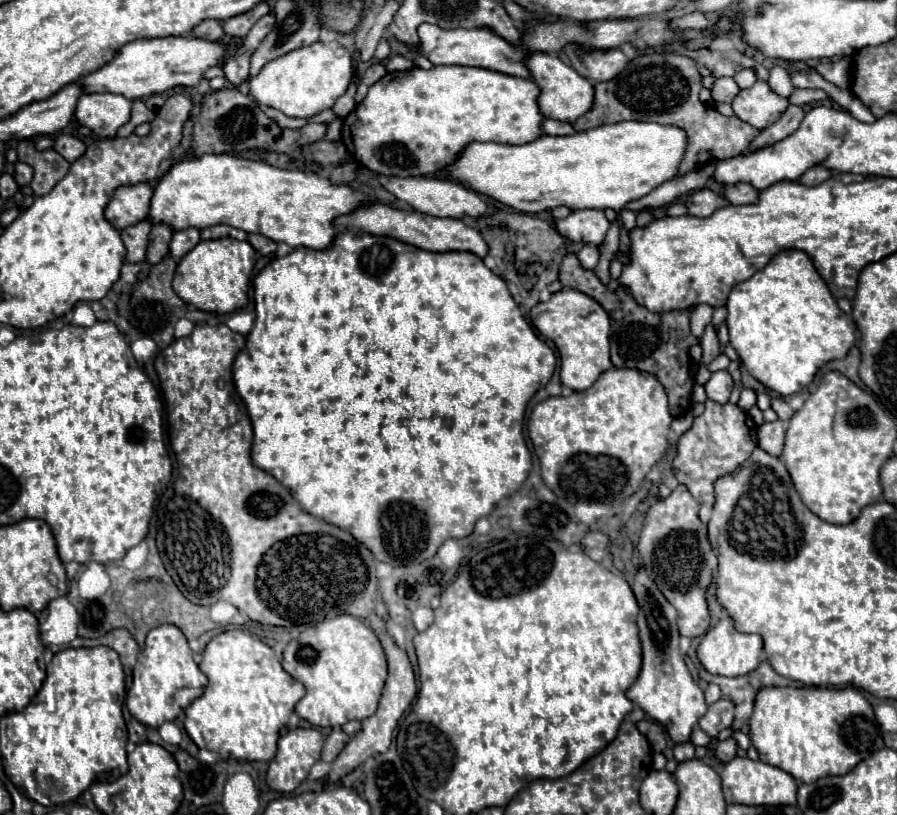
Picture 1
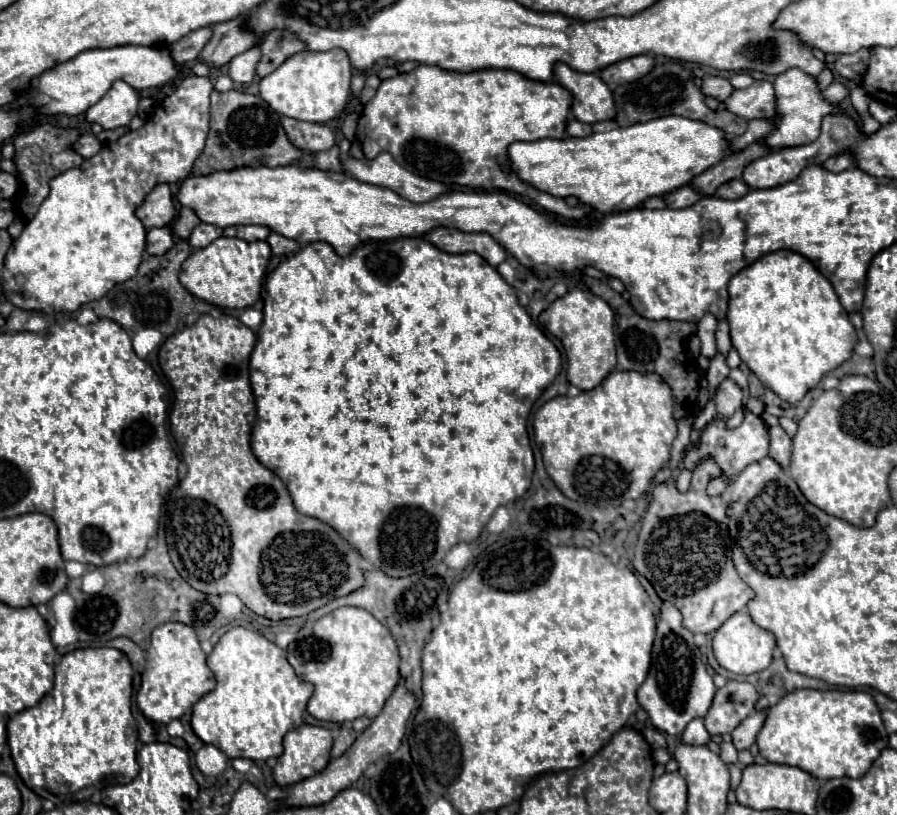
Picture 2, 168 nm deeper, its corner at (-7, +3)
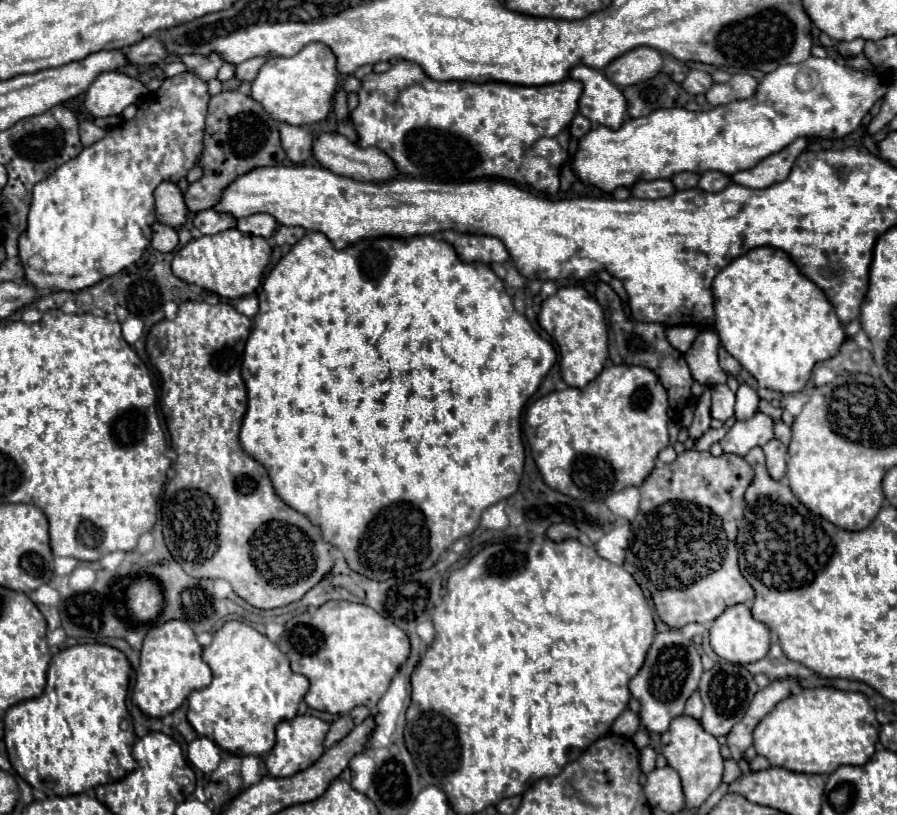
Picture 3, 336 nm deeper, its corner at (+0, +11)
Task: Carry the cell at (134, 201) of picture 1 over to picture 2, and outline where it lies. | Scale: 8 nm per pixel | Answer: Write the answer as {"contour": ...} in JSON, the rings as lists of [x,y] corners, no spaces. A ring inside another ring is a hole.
{"contour":[[[157,184],[137,208],[137,218],[143,222],[145,228],[153,226],[169,226],[175,216],[173,194],[167,184]]]}

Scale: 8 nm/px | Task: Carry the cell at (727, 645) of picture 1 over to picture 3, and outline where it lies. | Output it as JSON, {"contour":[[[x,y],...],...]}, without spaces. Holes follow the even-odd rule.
{"contour":[[[736,604],[728,610],[724,610],[710,628],[710,646],[712,650],[734,664],[750,664],[756,660],[762,660],[770,650],[770,632],[768,626],[754,620],[748,604]]]}

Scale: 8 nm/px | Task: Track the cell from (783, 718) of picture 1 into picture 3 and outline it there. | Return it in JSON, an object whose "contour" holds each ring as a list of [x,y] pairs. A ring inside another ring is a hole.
{"contour":[[[804,688],[782,702],[756,726],[754,730],[754,748],[760,756],[768,758],[770,766],[786,768],[790,772],[802,774],[832,774],[838,766],[864,764],[874,752],[880,734],[880,724],[876,720],[874,708],[868,704],[868,698],[860,692],[842,692],[836,688]]]}

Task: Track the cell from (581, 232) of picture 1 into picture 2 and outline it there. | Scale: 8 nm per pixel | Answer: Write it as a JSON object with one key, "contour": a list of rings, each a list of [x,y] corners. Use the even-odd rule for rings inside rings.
{"contour":[[[421,64],[411,72],[387,78],[377,88],[377,94],[365,104],[357,124],[357,140],[367,160],[377,158],[381,152],[389,152],[405,170],[445,182],[449,186],[469,186],[481,190],[505,190],[513,194],[527,194],[539,202],[545,210],[563,220],[583,220],[587,210],[573,210],[563,198],[555,198],[523,184],[507,162],[507,146],[517,140],[541,140],[541,138],[565,138],[567,114],[571,108],[571,94],[557,82],[537,82],[515,70],[475,70],[475,72],[451,72],[439,66]]]}

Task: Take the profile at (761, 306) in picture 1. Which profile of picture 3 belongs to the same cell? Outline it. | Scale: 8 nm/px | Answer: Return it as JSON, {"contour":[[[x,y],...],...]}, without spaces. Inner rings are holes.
{"contour":[[[754,248],[738,258],[734,258],[726,268],[718,272],[712,284],[714,294],[714,330],[720,336],[726,352],[736,358],[744,370],[748,370],[760,384],[760,388],[770,388],[776,392],[800,392],[816,362],[824,362],[838,354],[844,338],[844,328],[832,312],[826,296],[812,284],[806,276],[800,276],[800,270],[792,260],[776,248]]]}

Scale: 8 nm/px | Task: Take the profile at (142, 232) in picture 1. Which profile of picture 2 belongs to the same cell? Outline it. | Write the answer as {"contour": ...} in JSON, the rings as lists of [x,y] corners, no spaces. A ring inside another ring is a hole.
{"contour":[[[167,226],[163,228],[149,228],[147,230],[147,252],[153,256],[165,254],[175,244],[173,234]]]}

